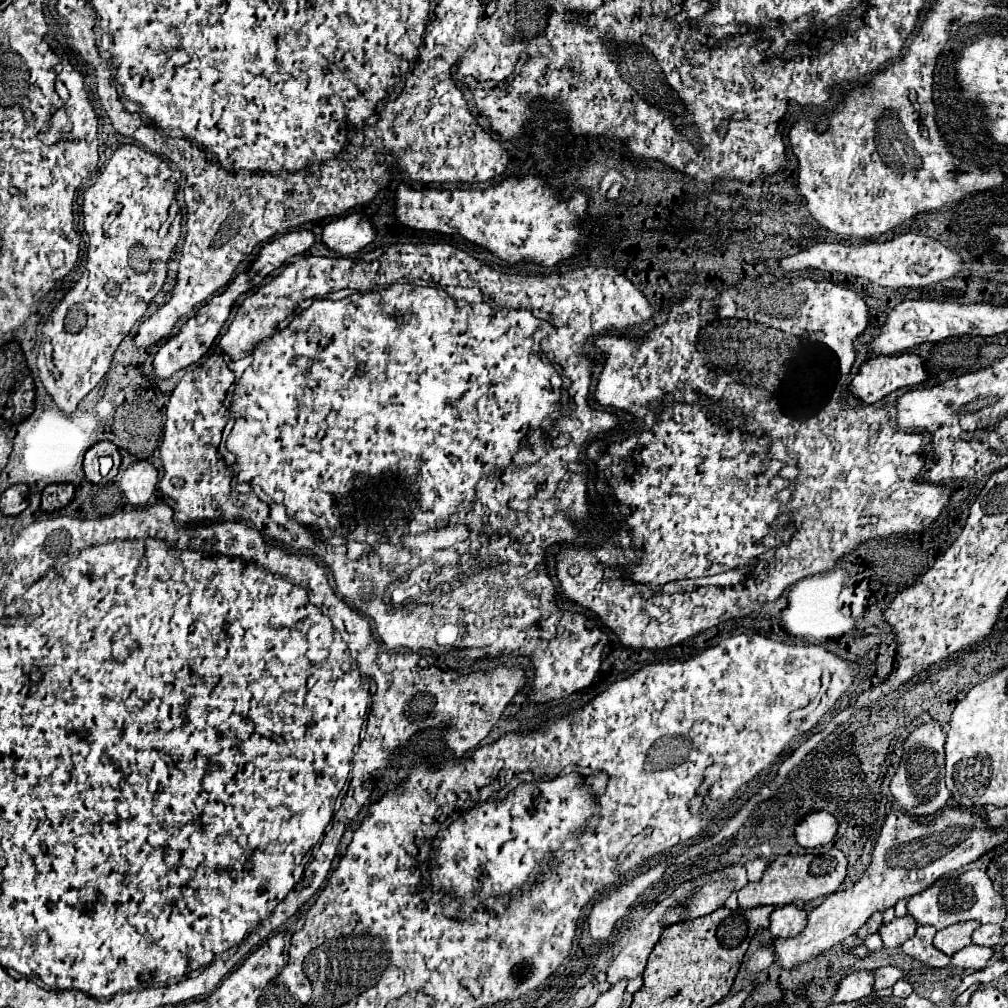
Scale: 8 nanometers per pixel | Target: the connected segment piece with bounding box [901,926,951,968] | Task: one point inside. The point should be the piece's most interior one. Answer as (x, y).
(921, 947)

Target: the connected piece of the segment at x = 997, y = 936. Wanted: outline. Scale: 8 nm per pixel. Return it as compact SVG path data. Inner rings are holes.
M981 924L973 932L973 944L997 946L1001 942L1001 936L1003 936L1003 928L999 924Z

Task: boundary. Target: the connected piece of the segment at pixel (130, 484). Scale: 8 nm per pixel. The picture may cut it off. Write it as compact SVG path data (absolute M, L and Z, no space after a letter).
M147 460L133 462L123 472L121 490L125 492L127 500L133 506L145 506L147 500L151 498L151 494L155 492L157 476L159 476L159 472L157 472L157 468L151 462L147 462Z

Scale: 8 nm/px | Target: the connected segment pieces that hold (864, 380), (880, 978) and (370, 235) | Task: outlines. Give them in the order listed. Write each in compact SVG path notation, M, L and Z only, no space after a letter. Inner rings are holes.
M915 354L877 356L865 362L849 390L865 404L873 404L899 388L919 386L929 378L923 360Z
M895 966L877 968L873 974L875 974L875 990L879 990L879 988L893 988L893 984L897 980L903 980L905 978L903 972L899 968L895 968Z
M349 214L331 220L321 234L321 242L339 256L351 256L377 236L371 220L363 214Z

